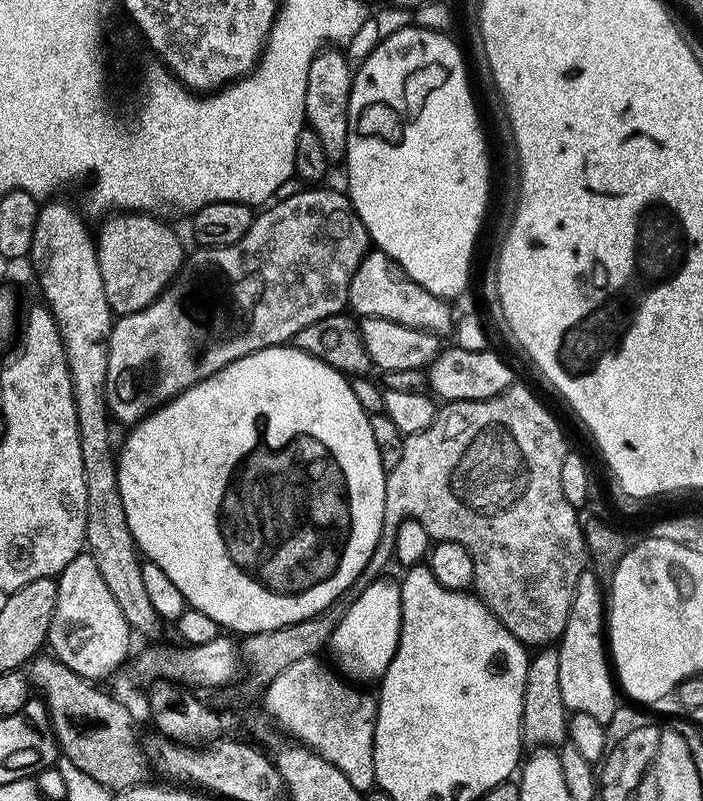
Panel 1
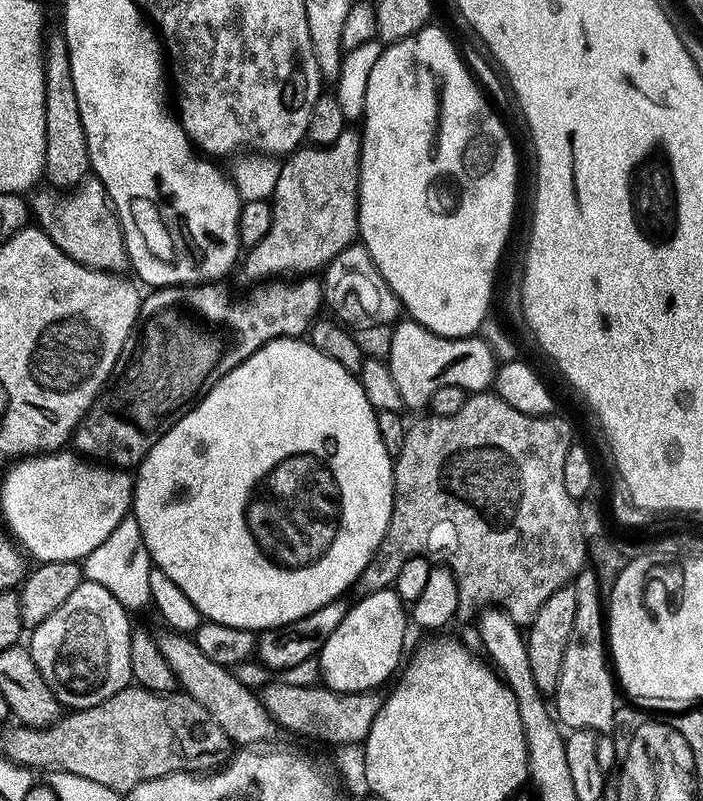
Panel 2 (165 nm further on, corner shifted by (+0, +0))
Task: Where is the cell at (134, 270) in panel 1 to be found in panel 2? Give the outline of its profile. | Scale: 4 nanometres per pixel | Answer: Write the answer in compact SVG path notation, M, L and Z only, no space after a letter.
M89 174L67 193L63 200L61 193L51 186L44 186L41 192L33 191L30 196L30 212L35 223L43 228L60 249L71 260L87 268L101 268L103 272L123 273L130 264L130 250L124 245L124 231L120 228L120 218L112 207L104 190L104 184L95 174Z

